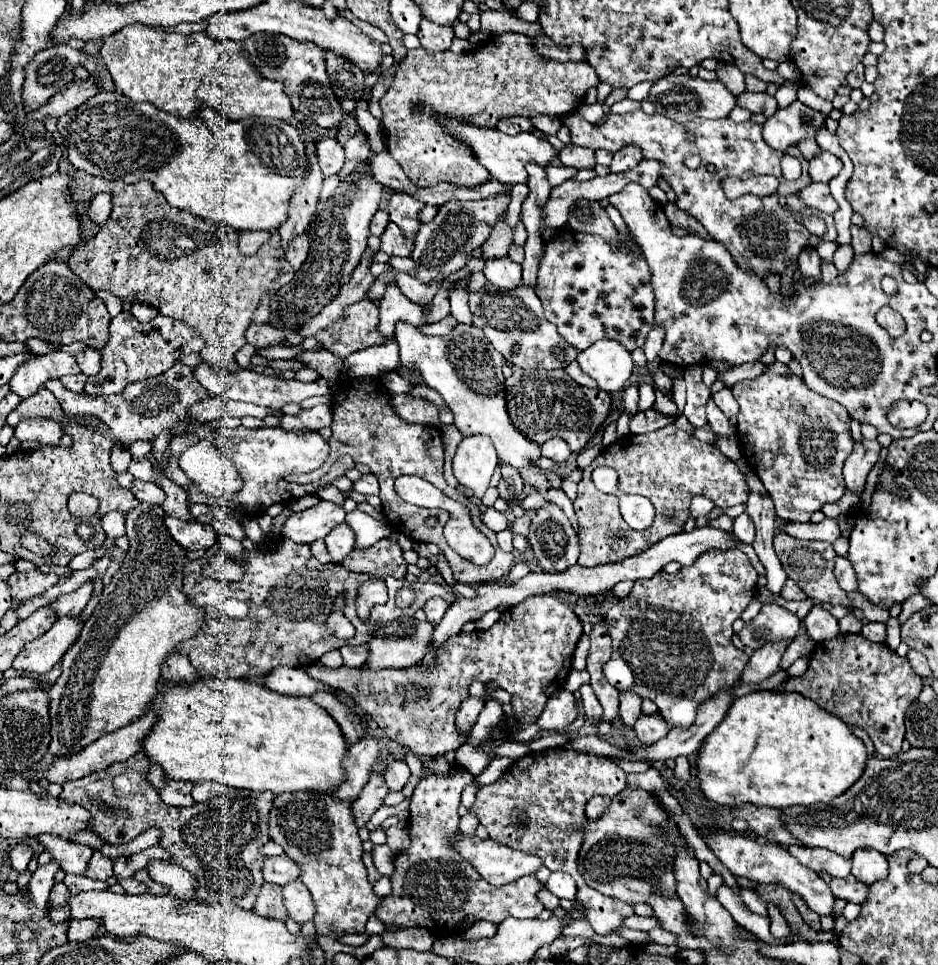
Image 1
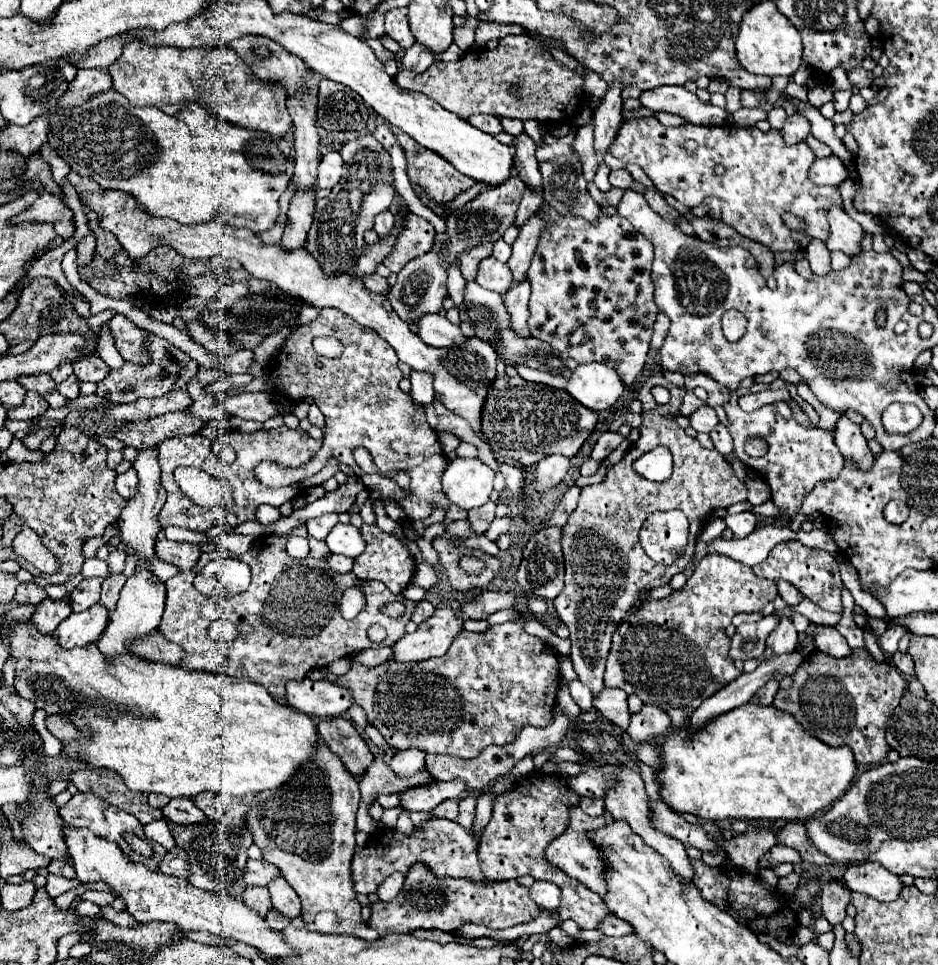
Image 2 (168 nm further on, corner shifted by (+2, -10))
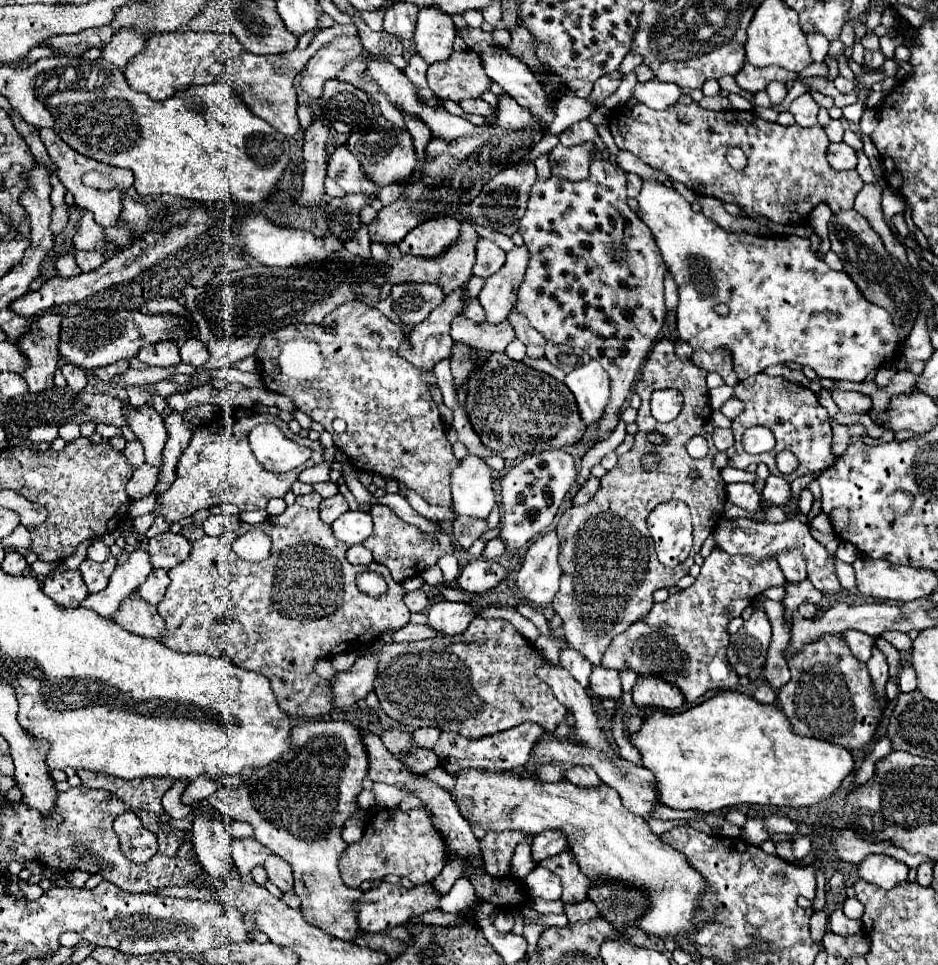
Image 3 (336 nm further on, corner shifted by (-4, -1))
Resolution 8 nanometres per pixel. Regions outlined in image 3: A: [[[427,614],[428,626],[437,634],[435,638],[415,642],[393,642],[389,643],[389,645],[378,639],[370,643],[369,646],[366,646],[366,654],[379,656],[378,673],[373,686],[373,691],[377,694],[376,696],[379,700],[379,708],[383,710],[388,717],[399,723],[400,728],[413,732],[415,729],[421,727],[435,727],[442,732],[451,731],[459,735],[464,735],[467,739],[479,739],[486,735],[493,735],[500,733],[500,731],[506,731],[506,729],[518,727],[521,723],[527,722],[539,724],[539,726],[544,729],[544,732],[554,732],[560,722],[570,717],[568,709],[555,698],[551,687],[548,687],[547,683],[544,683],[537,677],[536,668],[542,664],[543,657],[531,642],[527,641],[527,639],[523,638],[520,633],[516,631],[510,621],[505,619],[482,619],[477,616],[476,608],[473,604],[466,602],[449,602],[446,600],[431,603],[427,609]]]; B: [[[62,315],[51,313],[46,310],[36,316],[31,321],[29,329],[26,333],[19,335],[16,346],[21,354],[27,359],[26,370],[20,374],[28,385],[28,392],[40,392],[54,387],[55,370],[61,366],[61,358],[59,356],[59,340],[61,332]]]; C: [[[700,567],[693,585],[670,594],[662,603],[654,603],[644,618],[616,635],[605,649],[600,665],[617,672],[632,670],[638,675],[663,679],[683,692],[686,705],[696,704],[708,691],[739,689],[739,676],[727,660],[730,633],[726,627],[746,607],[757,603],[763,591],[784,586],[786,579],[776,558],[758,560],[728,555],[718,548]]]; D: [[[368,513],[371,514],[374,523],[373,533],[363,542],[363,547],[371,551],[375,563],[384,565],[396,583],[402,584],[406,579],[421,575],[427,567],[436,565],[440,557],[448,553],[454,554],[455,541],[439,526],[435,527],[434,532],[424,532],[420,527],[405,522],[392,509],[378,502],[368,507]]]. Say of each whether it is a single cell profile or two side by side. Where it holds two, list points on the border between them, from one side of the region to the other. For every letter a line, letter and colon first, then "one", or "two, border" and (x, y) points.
A: two, border (476, 614), (461, 634), (449, 637), (447, 635), (437, 635)
B: one
C: one
D: one

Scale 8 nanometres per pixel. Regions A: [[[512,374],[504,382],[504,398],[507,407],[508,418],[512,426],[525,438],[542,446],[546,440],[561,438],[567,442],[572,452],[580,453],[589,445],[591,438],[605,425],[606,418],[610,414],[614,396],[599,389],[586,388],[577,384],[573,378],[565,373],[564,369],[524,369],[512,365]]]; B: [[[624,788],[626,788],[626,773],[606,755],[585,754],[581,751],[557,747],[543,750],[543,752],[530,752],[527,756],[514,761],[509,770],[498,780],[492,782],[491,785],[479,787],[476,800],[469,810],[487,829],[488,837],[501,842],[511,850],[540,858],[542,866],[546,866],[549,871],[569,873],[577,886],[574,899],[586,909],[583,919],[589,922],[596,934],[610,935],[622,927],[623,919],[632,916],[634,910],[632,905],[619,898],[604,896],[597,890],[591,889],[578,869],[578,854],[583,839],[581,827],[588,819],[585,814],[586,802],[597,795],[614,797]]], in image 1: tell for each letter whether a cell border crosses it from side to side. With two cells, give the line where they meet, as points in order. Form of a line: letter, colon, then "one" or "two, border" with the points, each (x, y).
A: one
B: one

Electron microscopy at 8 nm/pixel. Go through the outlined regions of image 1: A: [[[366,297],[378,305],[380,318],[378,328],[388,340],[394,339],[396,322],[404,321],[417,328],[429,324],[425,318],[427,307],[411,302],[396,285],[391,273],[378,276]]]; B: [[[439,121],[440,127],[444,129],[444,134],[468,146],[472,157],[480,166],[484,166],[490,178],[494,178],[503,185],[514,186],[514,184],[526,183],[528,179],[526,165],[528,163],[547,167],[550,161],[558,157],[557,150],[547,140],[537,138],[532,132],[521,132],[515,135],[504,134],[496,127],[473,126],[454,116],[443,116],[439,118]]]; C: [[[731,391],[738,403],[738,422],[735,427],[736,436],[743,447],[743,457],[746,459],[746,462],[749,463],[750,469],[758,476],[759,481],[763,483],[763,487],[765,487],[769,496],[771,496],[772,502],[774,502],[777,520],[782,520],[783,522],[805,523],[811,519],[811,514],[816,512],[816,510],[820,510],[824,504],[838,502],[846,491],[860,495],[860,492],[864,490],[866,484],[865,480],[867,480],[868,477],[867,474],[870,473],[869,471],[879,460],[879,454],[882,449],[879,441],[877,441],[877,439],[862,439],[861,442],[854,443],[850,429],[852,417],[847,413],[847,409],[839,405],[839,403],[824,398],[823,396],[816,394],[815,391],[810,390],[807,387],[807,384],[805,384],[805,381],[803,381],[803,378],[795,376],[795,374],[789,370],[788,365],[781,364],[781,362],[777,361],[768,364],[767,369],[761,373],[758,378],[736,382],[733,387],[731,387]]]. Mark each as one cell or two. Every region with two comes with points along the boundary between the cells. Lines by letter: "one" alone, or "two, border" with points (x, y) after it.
A: two, border (395, 283), (390, 282), (384, 288), (377, 304)
B: one
C: two, border (854, 443), (844, 459), (842, 468), (846, 490)

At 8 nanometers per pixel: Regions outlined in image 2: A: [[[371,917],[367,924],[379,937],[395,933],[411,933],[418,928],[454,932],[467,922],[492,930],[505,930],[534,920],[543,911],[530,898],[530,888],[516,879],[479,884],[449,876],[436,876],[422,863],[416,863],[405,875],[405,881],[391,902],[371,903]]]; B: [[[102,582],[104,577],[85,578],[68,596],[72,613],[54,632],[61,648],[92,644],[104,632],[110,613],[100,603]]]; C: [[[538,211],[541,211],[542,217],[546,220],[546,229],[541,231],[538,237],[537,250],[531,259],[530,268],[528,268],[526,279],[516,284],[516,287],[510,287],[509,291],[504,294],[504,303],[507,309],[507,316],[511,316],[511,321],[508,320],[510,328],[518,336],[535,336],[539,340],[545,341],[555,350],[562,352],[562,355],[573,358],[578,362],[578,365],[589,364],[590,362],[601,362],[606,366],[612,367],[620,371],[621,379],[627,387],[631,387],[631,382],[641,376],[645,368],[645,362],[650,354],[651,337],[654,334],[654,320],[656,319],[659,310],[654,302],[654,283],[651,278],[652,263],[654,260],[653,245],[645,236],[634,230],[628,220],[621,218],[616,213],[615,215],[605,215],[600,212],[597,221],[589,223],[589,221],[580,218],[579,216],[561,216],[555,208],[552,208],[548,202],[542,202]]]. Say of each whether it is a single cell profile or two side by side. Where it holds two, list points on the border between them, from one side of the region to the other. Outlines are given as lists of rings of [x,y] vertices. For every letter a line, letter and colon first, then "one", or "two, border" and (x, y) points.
A: one
B: two, border (99, 603), (93, 603), (82, 611), (72, 613)
C: two, border (527, 278), (530, 287), (527, 305), (529, 312), (527, 324), (530, 335)

